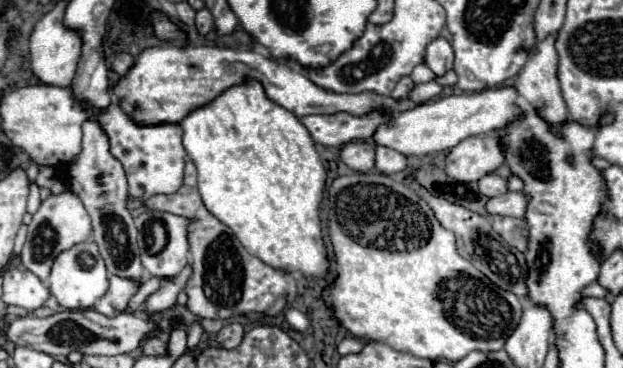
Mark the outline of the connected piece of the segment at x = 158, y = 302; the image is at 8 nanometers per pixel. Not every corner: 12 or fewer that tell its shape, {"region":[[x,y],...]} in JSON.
{"region":[[186,265],[176,279],[164,281],[144,305],[158,313],[176,305],[186,287],[192,267]]}

